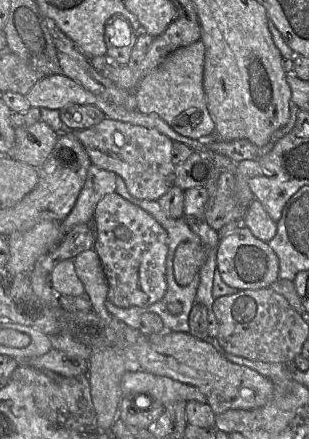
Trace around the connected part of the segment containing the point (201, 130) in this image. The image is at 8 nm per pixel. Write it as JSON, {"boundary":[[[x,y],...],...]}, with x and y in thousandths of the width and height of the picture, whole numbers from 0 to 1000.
{"boundary":[[[650,91],[553,121],[515,150],[460,178],[437,200],[443,251],[505,260],[573,303],[618,317],[696,305],[657,203],[663,105]]]}

